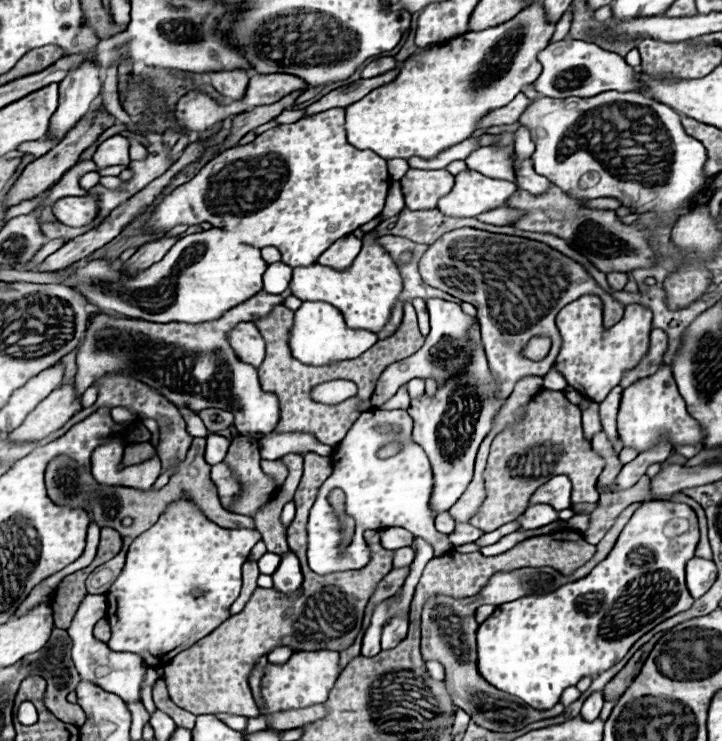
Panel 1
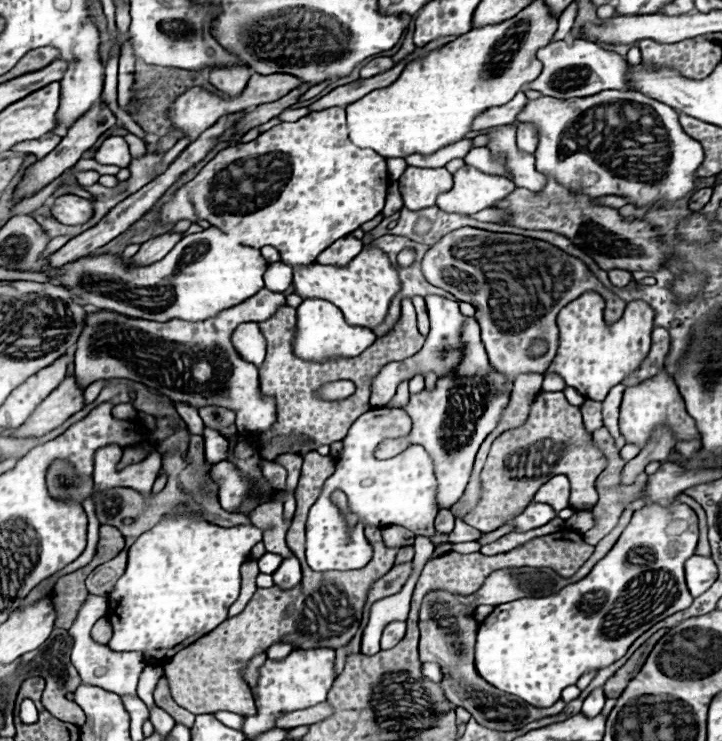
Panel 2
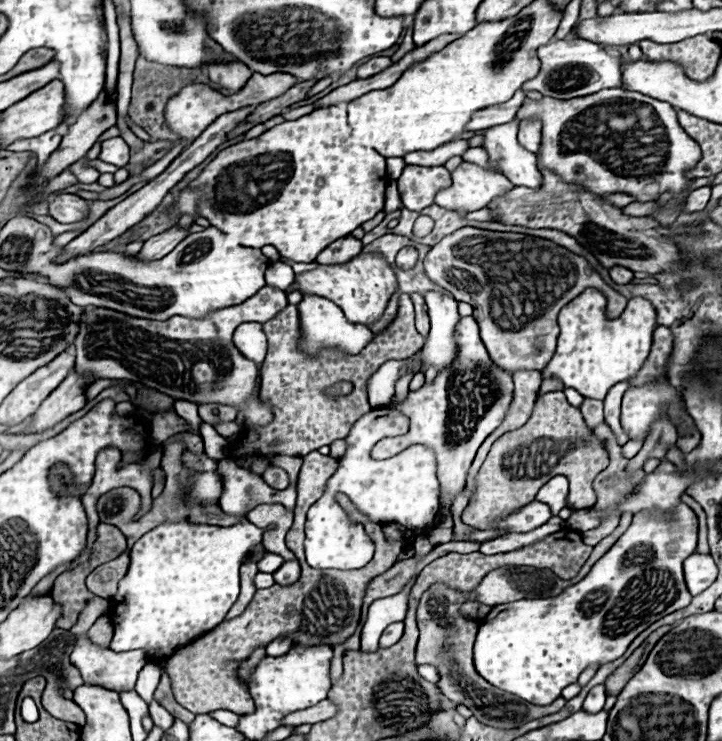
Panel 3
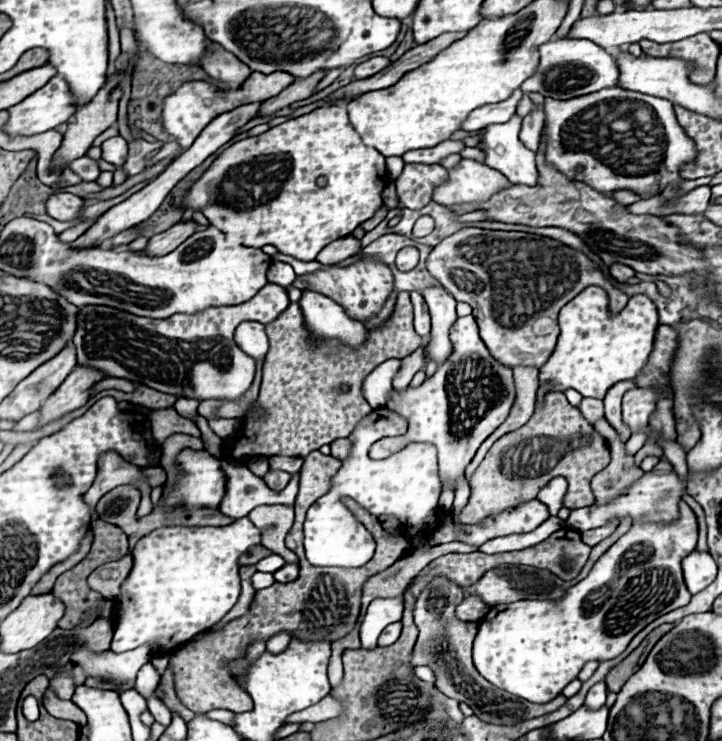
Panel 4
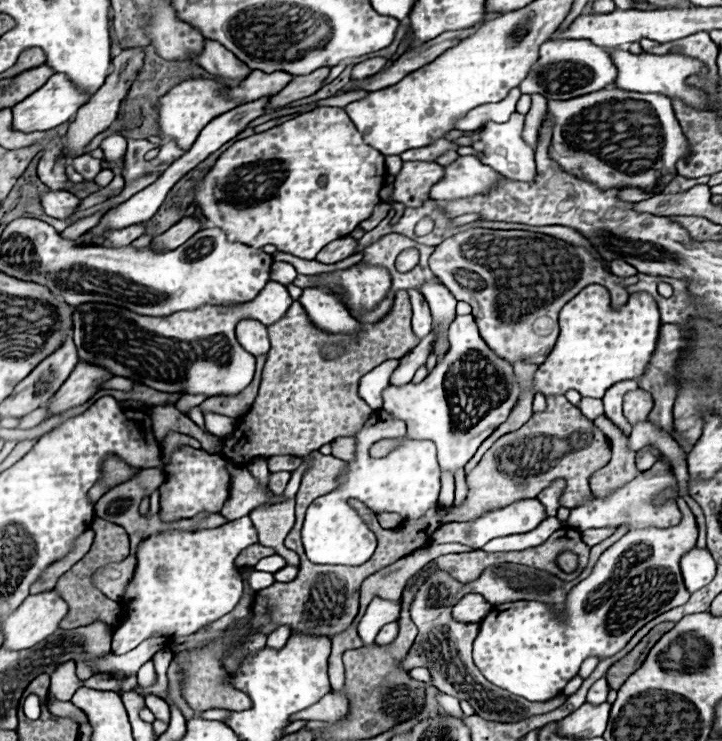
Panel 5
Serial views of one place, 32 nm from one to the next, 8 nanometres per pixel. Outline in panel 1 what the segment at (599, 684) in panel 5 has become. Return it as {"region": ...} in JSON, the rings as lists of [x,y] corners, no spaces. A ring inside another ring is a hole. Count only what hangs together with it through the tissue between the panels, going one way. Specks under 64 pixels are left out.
{"region":[[[592,692],[592,694],[586,698],[580,714],[584,716],[584,720],[596,720],[596,716],[598,716],[600,710],[602,710],[602,706],[604,706],[604,696],[602,696],[602,692]]]}

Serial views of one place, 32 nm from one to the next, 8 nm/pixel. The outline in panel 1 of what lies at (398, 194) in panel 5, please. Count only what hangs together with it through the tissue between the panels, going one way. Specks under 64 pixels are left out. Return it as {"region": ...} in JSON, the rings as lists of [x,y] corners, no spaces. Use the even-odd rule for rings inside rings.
{"region":[[[408,168],[400,178],[406,208],[410,210],[430,210],[436,208],[438,198],[448,194],[454,186],[454,176],[446,170],[418,170]]]}

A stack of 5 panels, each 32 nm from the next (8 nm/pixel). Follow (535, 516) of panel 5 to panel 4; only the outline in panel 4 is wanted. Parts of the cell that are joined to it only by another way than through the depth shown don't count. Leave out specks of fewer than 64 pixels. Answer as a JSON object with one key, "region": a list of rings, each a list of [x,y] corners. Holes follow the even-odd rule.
{"region":[[[530,500],[530,502],[522,502],[514,508],[508,508],[504,512],[498,512],[494,516],[484,518],[478,524],[448,524],[448,526],[440,526],[436,532],[432,532],[432,536],[428,538],[428,542],[434,544],[446,544],[446,542],[464,542],[464,544],[472,544],[472,546],[482,546],[484,542],[498,538],[498,536],[508,536],[508,534],[522,534],[522,532],[530,532],[534,528],[538,528],[544,520],[548,520],[548,508],[538,502],[538,500]]]}

